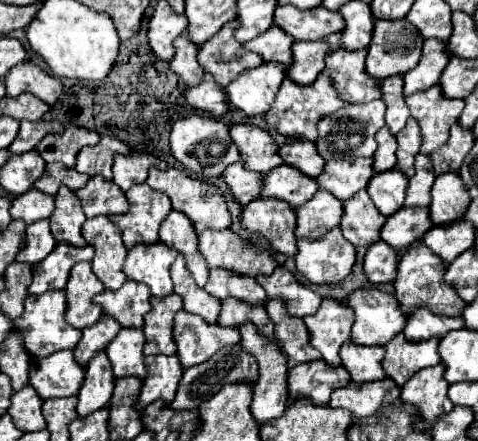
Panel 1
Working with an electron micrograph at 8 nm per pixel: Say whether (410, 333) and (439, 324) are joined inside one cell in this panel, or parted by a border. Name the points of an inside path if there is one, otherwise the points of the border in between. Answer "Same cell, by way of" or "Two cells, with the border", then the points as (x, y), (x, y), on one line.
Same cell, by way of (437, 324)

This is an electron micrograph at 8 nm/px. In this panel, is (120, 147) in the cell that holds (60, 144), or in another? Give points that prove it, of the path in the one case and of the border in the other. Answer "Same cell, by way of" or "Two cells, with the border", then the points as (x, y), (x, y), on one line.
Two cells, with the border (75, 168), (77, 155), (85, 147), (97, 144), (98, 140), (100, 139), (100, 135)

